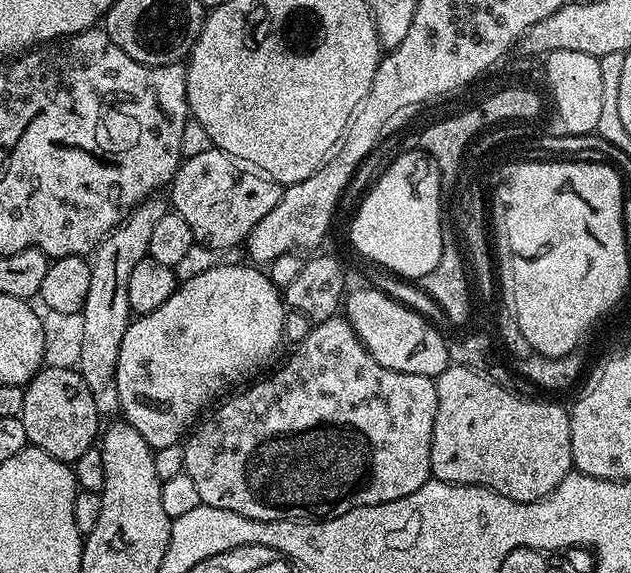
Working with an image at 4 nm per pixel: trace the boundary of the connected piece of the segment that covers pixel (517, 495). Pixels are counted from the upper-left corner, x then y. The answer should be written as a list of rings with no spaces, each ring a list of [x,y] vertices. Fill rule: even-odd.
[[[450,364],[435,381],[437,411],[429,473],[436,481],[486,486],[516,502],[537,502],[574,469],[566,407],[520,398],[484,373],[463,366]]]

